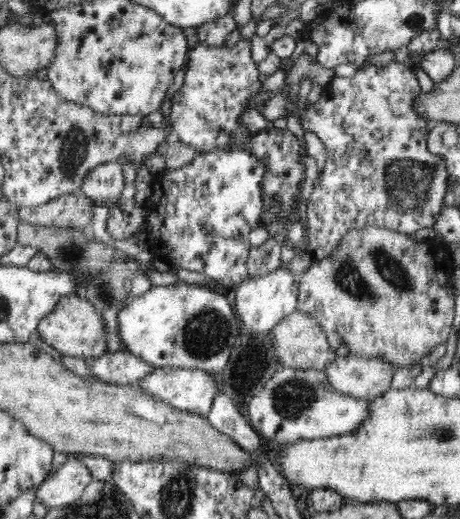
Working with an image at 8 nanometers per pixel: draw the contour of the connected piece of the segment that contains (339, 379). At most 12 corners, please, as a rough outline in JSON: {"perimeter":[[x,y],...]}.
{"perimeter":[[349,354],[323,372],[334,391],[370,401],[390,389],[388,361]]}

